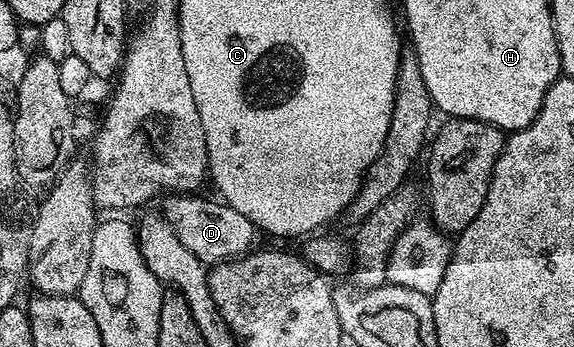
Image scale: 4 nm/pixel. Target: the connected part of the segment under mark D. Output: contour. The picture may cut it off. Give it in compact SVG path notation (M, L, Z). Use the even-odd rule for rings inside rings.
M180 191L173 193L176 194L161 203L159 212L170 223L178 239L182 239L182 247L186 247L186 251L194 254L206 267L231 261L234 257L243 257L257 248L256 225L246 219L246 215L234 211L234 207L219 200L207 201L204 197L192 197L196 195L185 195Z

